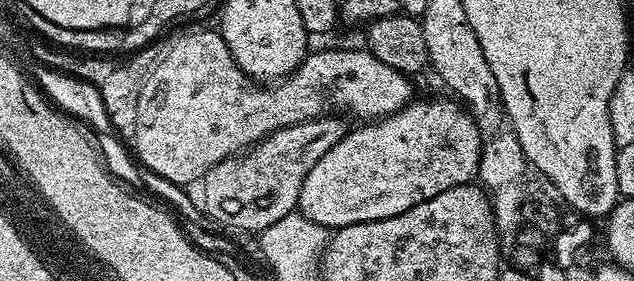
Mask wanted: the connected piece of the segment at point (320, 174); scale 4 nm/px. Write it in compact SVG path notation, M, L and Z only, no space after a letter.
M444 97L437 101L413 99L389 117L361 124L353 133L352 130L345 132L343 139L334 143L334 147L314 163L310 175L306 175L298 212L323 229L335 231L354 223L402 215L402 211L410 211L410 207L434 199L434 195L442 195L442 191L450 191L450 187L475 182L480 171L480 129L459 100Z

